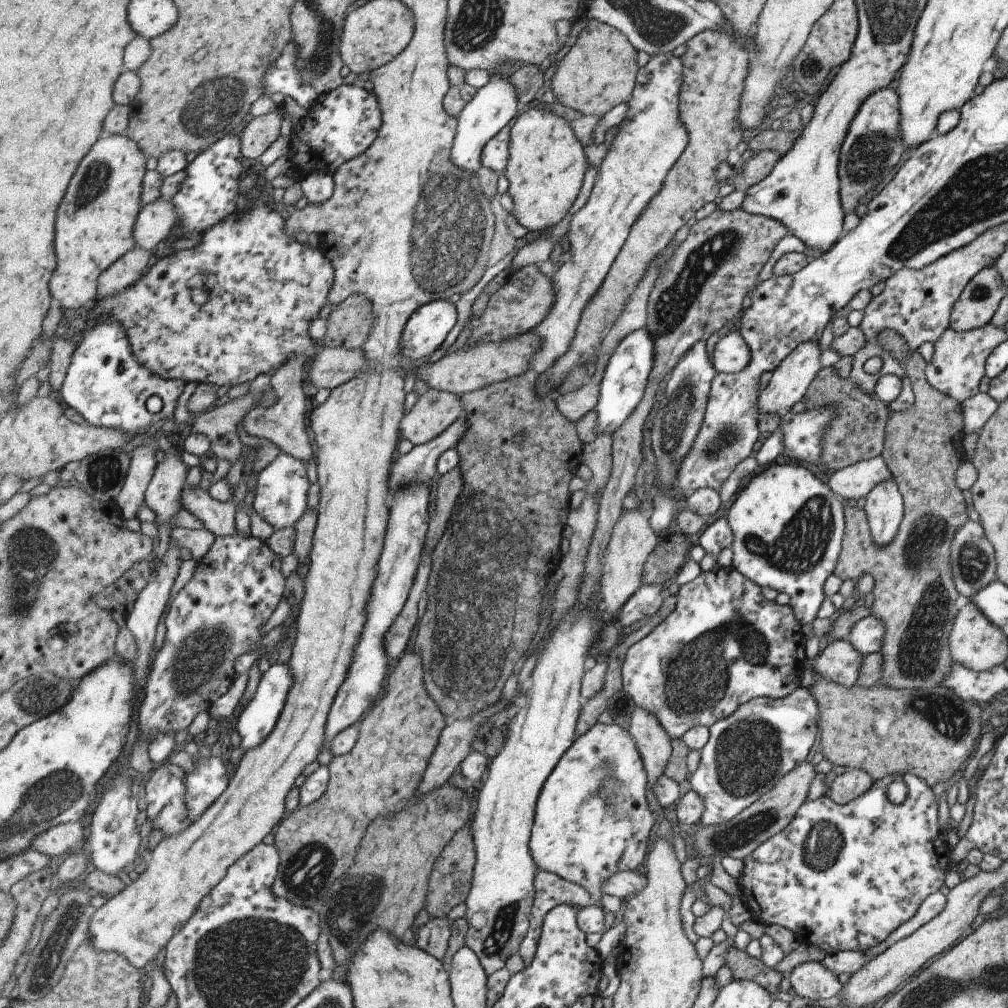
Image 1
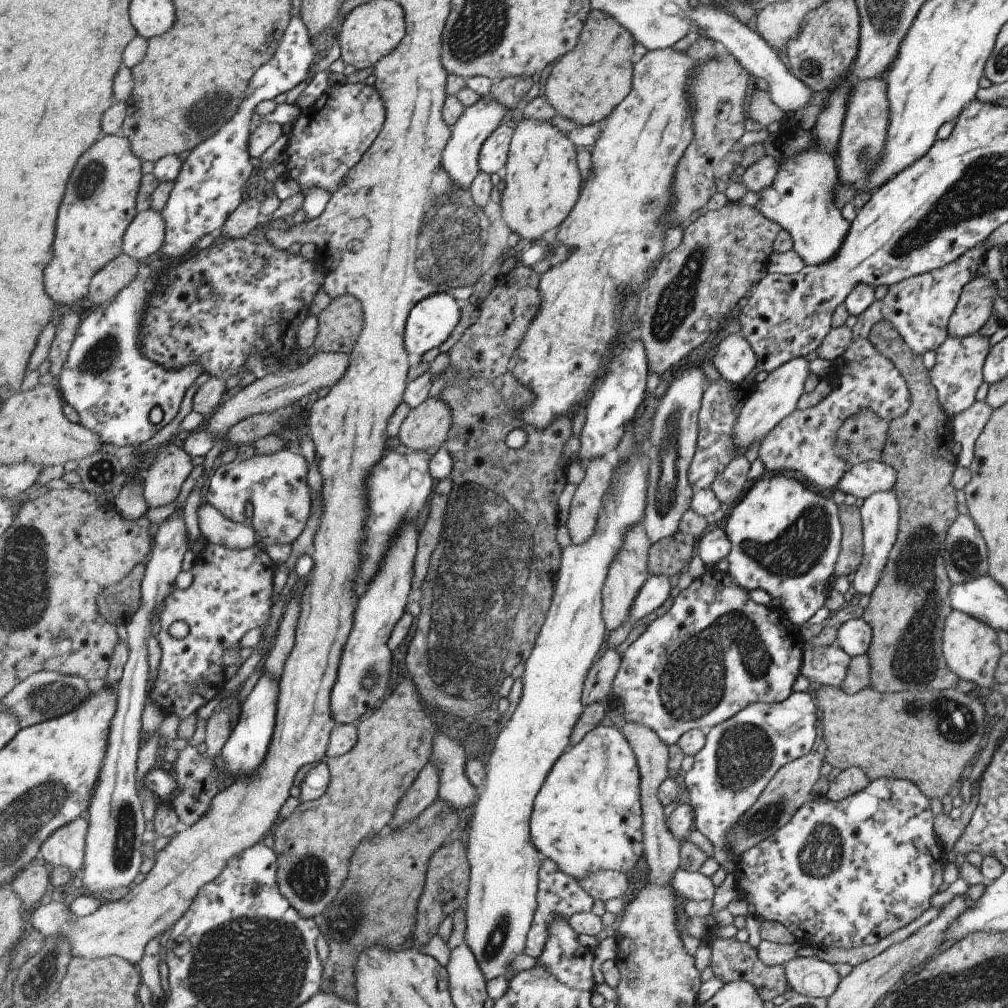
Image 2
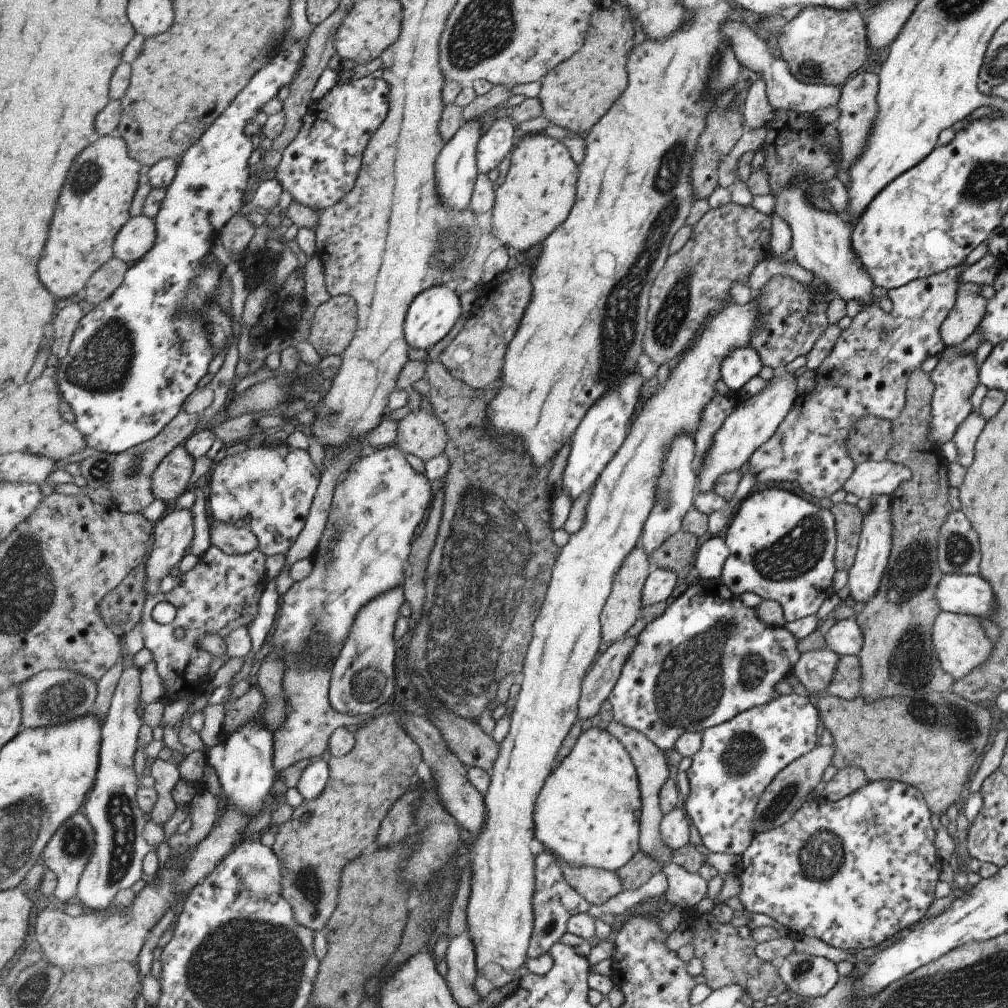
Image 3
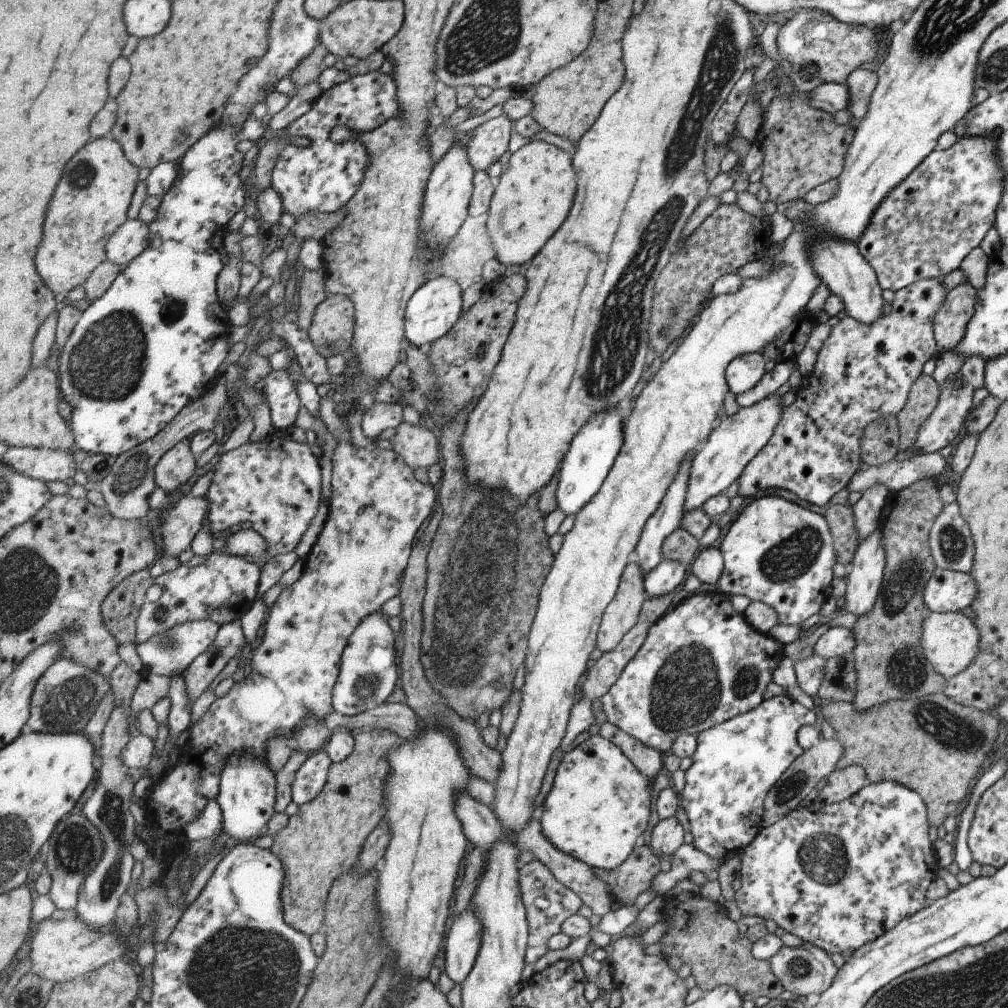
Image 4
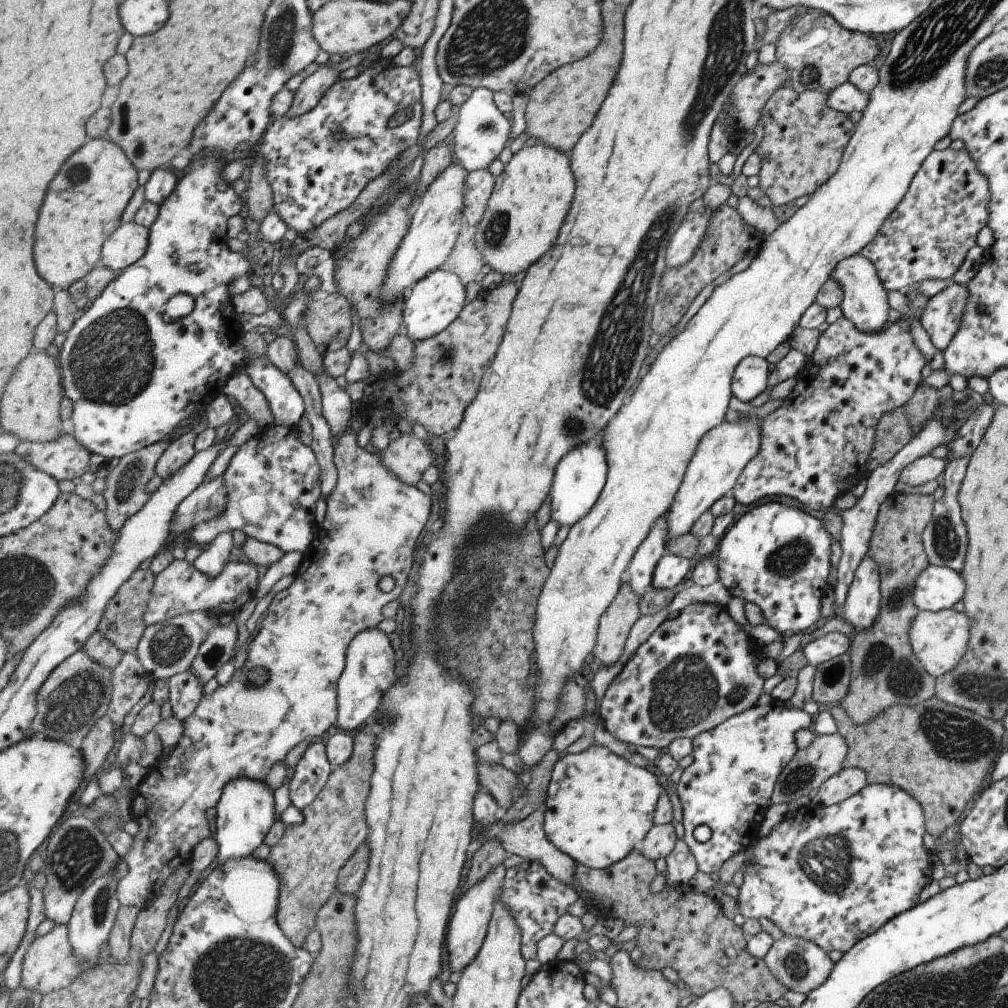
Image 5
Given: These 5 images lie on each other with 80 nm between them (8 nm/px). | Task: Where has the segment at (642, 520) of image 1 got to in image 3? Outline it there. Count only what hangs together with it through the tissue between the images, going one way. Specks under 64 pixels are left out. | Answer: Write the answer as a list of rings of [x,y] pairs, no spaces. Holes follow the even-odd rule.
[[[639,542],[637,548],[624,560],[623,567],[620,568],[615,578],[615,583],[613,583],[612,595],[601,615],[602,637],[607,644],[621,641],[637,622],[643,608],[642,594],[644,586],[649,578],[651,569],[650,558],[646,550],[641,547],[641,542]]]

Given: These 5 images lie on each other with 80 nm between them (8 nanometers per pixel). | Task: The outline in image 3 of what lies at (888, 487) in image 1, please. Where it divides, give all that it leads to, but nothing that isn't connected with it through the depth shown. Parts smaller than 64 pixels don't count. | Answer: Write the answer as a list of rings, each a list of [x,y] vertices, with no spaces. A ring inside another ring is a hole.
[[[875,495],[871,506],[862,516],[862,522],[859,524],[857,552],[854,563],[847,570],[846,582],[851,598],[864,604],[877,592],[892,545],[892,508],[889,496]]]

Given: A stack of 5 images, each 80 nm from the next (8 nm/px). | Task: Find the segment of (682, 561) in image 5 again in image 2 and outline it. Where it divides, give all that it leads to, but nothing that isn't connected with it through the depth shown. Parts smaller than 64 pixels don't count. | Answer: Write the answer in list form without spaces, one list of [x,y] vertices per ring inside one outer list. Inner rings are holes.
[[[653,575],[639,591],[630,610],[630,620],[639,620],[653,614],[672,596],[672,582],[668,576]]]

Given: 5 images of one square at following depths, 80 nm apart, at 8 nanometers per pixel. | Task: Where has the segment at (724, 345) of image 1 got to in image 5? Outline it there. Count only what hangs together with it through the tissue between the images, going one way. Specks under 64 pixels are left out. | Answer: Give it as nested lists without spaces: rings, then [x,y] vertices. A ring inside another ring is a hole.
[[[750,356],[737,364],[732,376],[733,396],[741,402],[749,402],[761,391],[768,389],[768,362],[764,358]]]

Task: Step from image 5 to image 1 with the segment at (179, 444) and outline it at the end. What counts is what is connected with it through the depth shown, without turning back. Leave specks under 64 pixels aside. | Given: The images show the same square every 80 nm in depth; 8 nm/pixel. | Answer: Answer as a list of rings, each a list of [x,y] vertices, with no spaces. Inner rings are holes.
[[[166,437],[158,441],[167,458],[158,464],[146,490],[144,503],[156,514],[155,522],[169,524],[181,512],[188,466],[183,464],[180,452],[167,442]]]

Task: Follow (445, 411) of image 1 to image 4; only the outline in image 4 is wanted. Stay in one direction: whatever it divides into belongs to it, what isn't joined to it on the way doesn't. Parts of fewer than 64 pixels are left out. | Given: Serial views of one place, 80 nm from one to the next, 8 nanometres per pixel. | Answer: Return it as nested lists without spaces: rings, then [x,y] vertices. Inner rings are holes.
[[[403,421],[396,431],[394,449],[411,468],[431,468],[442,459],[440,438],[429,428]]]

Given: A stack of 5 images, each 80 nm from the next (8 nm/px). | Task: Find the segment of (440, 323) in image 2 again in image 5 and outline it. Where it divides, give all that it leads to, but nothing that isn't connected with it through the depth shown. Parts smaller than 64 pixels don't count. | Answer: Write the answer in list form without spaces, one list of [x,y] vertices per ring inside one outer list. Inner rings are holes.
[[[435,270],[420,280],[407,296],[403,314],[405,333],[413,342],[440,335],[460,317],[467,303],[467,292],[461,278],[450,271]]]

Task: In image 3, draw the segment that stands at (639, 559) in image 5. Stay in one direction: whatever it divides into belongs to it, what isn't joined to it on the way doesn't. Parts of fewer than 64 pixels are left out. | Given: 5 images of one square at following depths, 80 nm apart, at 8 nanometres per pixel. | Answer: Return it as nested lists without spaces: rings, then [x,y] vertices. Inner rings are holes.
[[[691,433],[678,434],[670,444],[662,462],[662,473],[658,476],[655,504],[645,521],[640,538],[641,547],[650,554],[668,538],[682,530],[685,515],[694,507],[697,493],[696,438]]]

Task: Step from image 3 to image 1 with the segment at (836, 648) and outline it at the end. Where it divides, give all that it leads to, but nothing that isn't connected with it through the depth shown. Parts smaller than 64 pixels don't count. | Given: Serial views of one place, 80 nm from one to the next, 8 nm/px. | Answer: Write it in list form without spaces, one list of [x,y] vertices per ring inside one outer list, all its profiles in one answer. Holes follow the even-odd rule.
[[[869,614],[851,626],[850,633],[845,639],[861,654],[868,655],[880,650],[885,631],[885,623],[876,616]]]

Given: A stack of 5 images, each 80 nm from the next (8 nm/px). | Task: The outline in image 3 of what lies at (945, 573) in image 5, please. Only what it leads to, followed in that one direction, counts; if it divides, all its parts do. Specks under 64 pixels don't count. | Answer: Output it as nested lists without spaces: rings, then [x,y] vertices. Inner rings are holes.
[[[942,574],[934,596],[941,611],[978,618],[989,618],[995,604],[989,584],[979,576]]]

